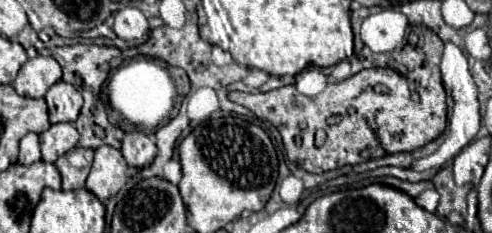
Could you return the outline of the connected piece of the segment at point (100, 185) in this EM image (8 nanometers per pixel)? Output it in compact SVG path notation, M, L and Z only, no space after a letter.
M110 145L96 149L92 171L86 179L86 189L92 191L100 201L116 195L127 182L128 165L122 153Z

